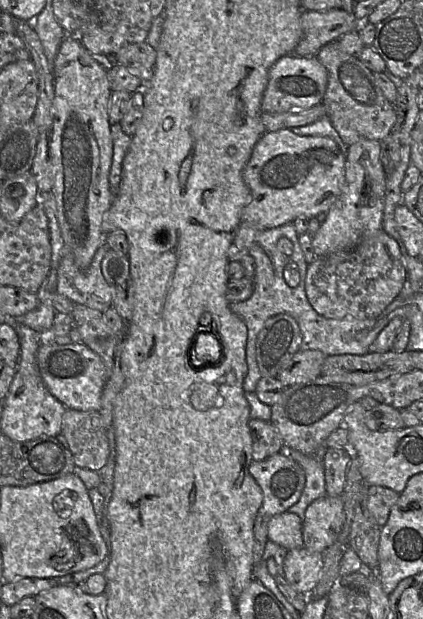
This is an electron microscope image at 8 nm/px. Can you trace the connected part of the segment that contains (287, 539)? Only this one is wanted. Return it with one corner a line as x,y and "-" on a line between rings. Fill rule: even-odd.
284,512
270,517
268,521
268,539
288,551
304,547
302,519
294,513

